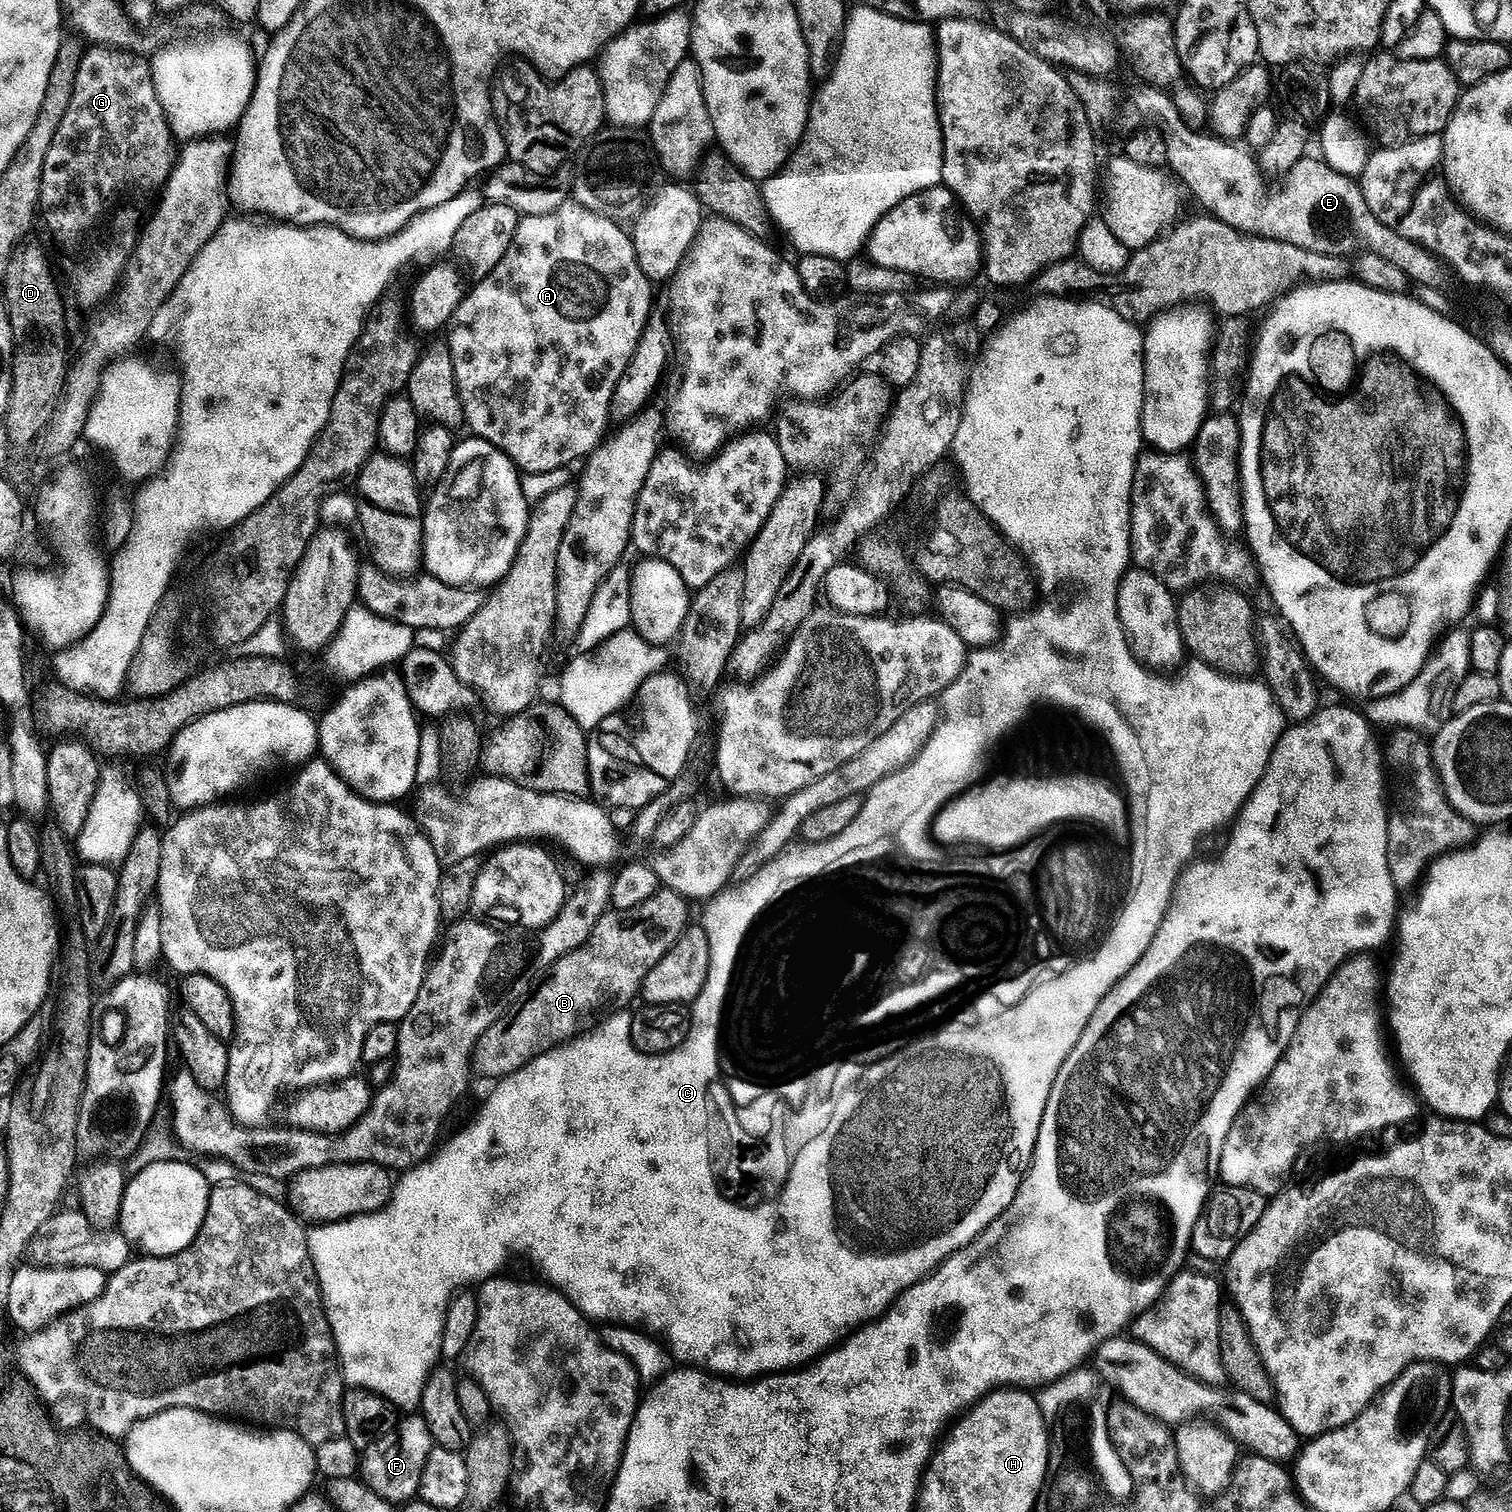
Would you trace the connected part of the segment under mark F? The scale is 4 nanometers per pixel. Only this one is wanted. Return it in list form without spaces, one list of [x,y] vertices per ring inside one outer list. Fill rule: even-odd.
[[[405,1415],[390,1434],[363,1449],[358,1471],[362,1483],[393,1506],[409,1503],[419,1493],[422,1470],[426,1470],[426,1458],[430,1458],[433,1447],[430,1426],[426,1426],[423,1415]]]

